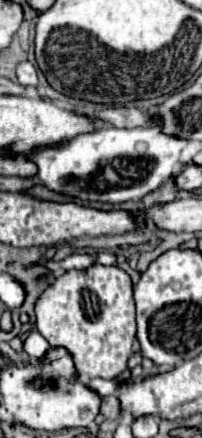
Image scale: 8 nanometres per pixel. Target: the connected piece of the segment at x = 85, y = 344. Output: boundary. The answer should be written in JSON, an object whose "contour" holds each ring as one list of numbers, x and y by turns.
{"contour":[[91,266,87,270,69,270,55,278,41,294,35,306,37,330,51,348,65,348,73,356,73,366,81,378,113,380,127,370,127,360,133,354,135,342,135,300,131,278,117,266]]}

